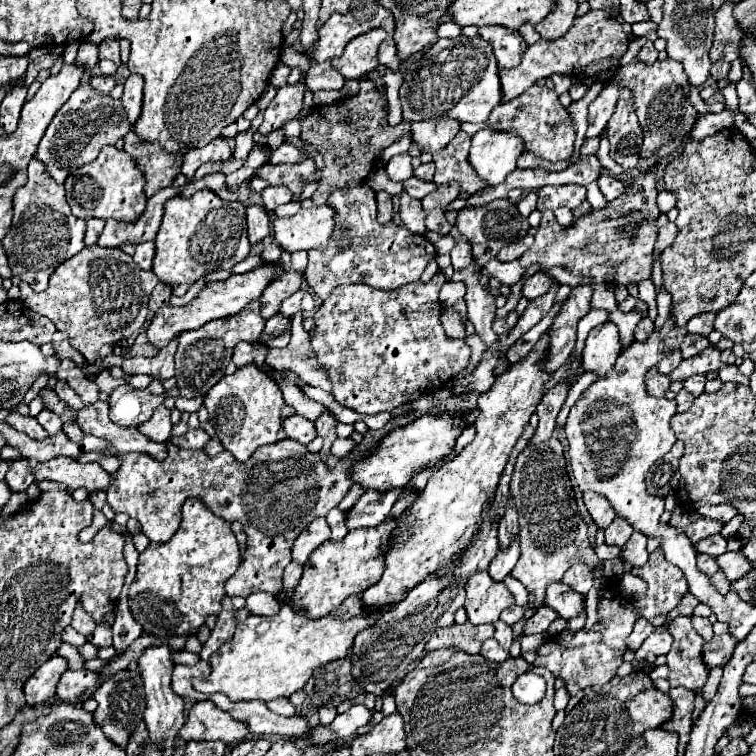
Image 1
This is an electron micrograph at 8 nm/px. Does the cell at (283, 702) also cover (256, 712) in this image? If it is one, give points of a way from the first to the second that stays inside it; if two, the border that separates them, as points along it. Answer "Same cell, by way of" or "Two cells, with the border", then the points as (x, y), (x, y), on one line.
Two cells, with the border (266, 702), (267, 707), (277, 715), (282, 715), (283, 717), (296, 716)

